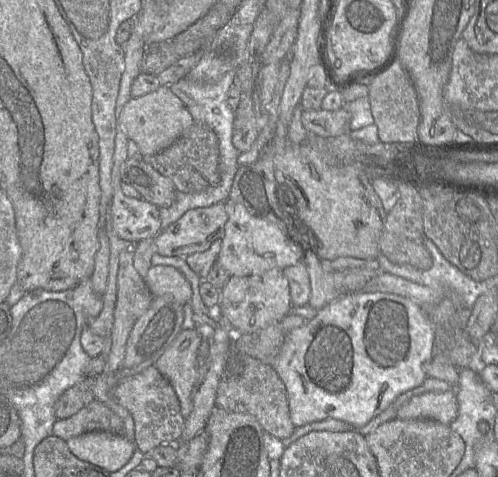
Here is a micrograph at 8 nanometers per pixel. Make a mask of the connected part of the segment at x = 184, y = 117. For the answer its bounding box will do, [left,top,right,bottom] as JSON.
[120,86,193,157]

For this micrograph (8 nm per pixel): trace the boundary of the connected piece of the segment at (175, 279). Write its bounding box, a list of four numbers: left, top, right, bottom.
[144,266,191,307]

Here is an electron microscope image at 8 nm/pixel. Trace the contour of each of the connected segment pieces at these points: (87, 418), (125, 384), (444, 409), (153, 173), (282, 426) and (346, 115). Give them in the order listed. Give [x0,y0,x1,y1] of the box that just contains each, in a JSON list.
[[53,401,123,441],[114,365,186,454],[396,388,457,426],[120,158,176,208],[215,340,295,440],[301,107,351,138]]

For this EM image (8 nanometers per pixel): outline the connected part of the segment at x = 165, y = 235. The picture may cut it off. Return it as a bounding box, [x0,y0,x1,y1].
[154,203,228,258]

